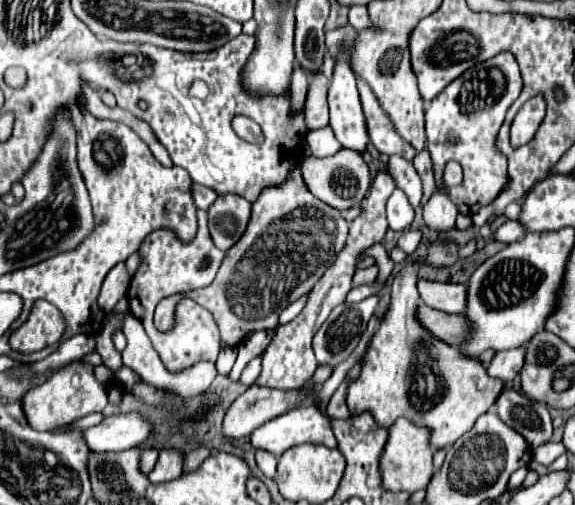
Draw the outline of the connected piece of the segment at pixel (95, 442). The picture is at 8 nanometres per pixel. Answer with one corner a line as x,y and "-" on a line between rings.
116,414
104,418
98,426
82,432
90,452
130,450
150,434
150,424
140,414

